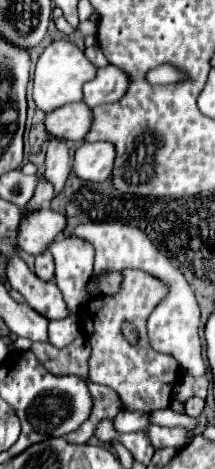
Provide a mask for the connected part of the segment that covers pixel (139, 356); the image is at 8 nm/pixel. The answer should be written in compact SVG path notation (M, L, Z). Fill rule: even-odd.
M126 269L122 272L123 282L116 295L100 295L88 301L86 315L84 307L78 313L82 321L84 337L92 347L90 355L90 379L100 385L112 387L124 409L152 413L158 409L166 409L172 403L174 389L180 381L180 367L172 355L162 355L150 347L146 324L154 307L166 299L168 287L141 270ZM128 321L138 331L138 341L132 345L122 335L122 323Z

